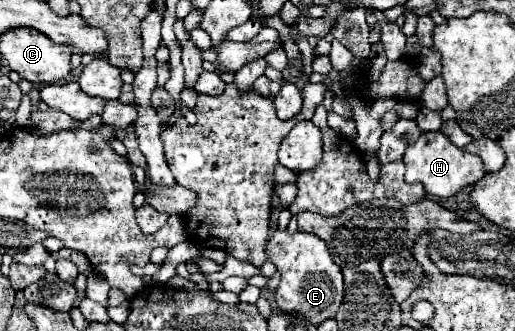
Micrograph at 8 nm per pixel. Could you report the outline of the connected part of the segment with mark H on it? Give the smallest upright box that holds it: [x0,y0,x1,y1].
[402,132,484,198]

